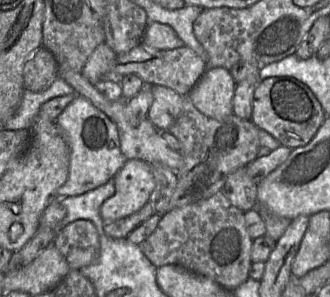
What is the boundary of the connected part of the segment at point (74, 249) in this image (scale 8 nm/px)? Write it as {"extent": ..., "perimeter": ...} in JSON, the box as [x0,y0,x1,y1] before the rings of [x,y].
{"extent":[53,220,100,270],"perimeter":[[[77,220],[63,227],[53,241],[71,270],[81,270],[97,261],[100,255],[99,235],[88,220]]]}

